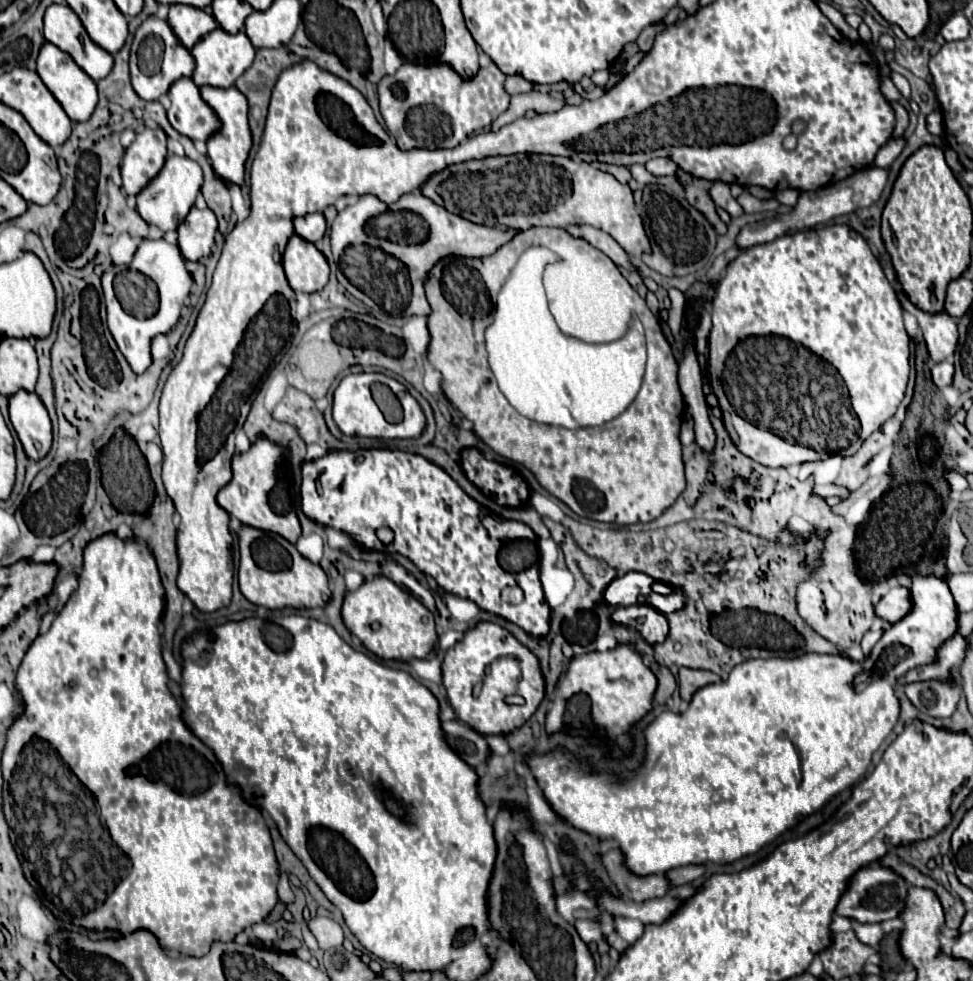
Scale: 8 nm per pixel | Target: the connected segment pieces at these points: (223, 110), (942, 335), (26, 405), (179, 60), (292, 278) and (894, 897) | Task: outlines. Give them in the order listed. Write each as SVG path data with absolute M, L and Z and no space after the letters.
M231 86L231 88L199 88L199 90L201 90L201 98L213 108L217 118L221 120L221 130L211 134L211 138L207 140L207 156L211 158L213 170L223 180L229 180L229 182L235 182L241 186L243 176L245 176L245 160L251 150L251 132L249 132L249 124L247 124L247 98L235 86Z
M911 308L911 312L917 316L917 322L923 330L931 360L941 362L953 356L957 346L957 324L951 320L951 316L947 316L947 312L927 314L919 308Z
M17 390L9 398L9 416L31 460L41 460L51 448L51 418L35 392Z
M149 16L135 32L129 68L131 68L133 90L143 100L157 100L161 94L165 94L169 90L169 86L175 80L179 80L183 76L191 76L191 72L195 68L195 60L193 60L191 52L179 42L179 38L175 36L175 32L167 20Z
M291 236L283 252L283 270L295 292L317 292L329 280L329 264L315 244L301 236Z
M867 864L851 876L847 890L843 892L843 896L837 902L835 914L863 922L863 924L865 922L883 922L883 920L899 916L899 912L903 910L905 896L907 896L907 882L901 876L897 876L893 870L883 868L879 864Z

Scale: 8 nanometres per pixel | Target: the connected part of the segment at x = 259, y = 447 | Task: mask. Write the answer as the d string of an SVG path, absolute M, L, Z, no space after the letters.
M259 434L259 438L251 444L251 448L243 454L235 454L233 456L233 478L229 484L225 484L219 494L219 506L225 508L231 516L239 518L239 522L243 524L251 524L253 528L263 528L275 534L281 534L283 538L291 540L291 544L297 542L299 534L301 534L301 524L295 512L289 514L275 514L269 506L269 492L277 482L275 476L275 462L279 462L279 456L283 456L285 448L271 442L269 438L265 438L263 434Z

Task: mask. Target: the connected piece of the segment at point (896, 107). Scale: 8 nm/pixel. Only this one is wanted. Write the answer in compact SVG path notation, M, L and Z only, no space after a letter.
M891 102L891 108L893 108L893 112L895 112L895 130L893 130L893 138L899 138L903 132L905 132L905 128L909 125L909 112L898 102Z

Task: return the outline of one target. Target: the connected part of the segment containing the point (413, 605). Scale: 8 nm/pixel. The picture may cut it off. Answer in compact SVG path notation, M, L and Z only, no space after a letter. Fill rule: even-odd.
M373 576L373 580L365 580L357 590L347 592L341 608L341 616L345 626L379 658L383 660L409 660L409 658L433 658L435 648L437 648L437 632L435 632L435 622L433 614L405 588L397 586L393 580L387 576ZM373 622L379 624L377 630L373 630Z

